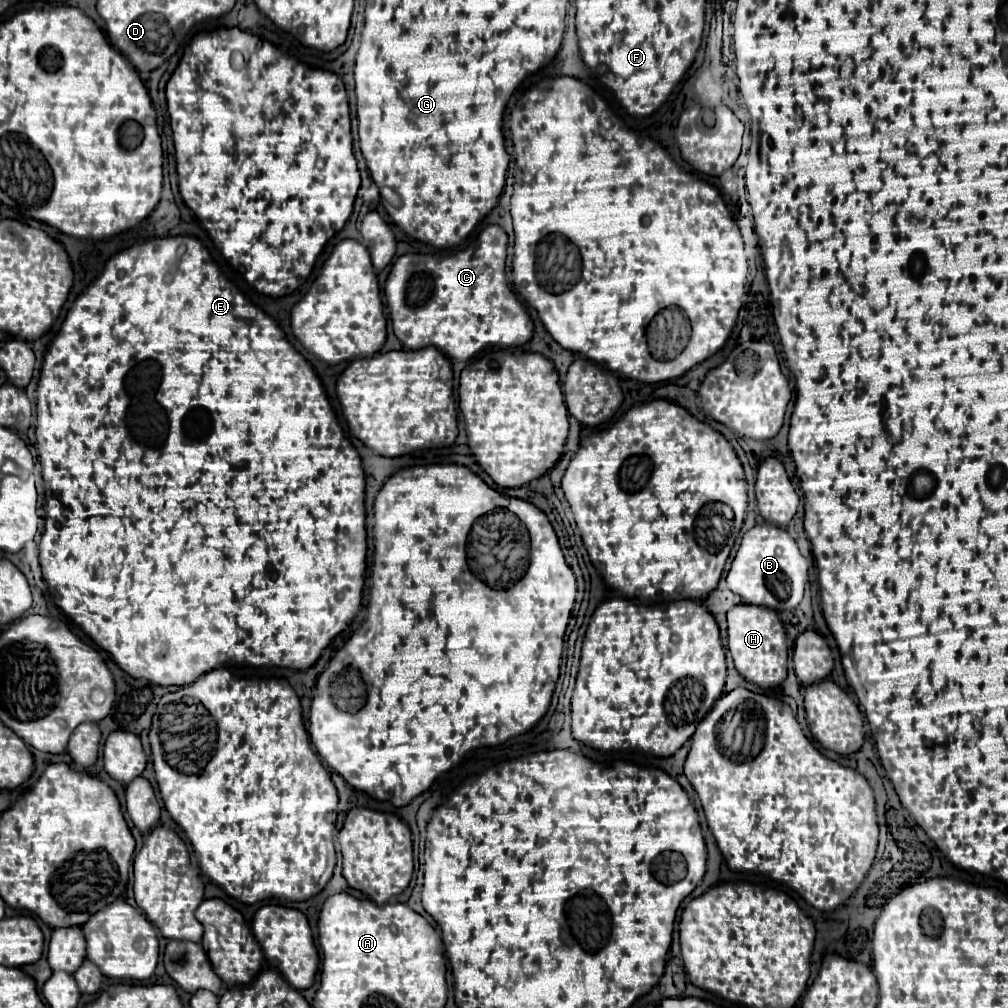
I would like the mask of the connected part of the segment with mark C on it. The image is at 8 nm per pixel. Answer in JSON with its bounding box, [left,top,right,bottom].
[384,224,532,360]

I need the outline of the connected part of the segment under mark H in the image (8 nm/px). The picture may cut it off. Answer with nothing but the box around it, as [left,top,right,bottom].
[728,604,788,688]

